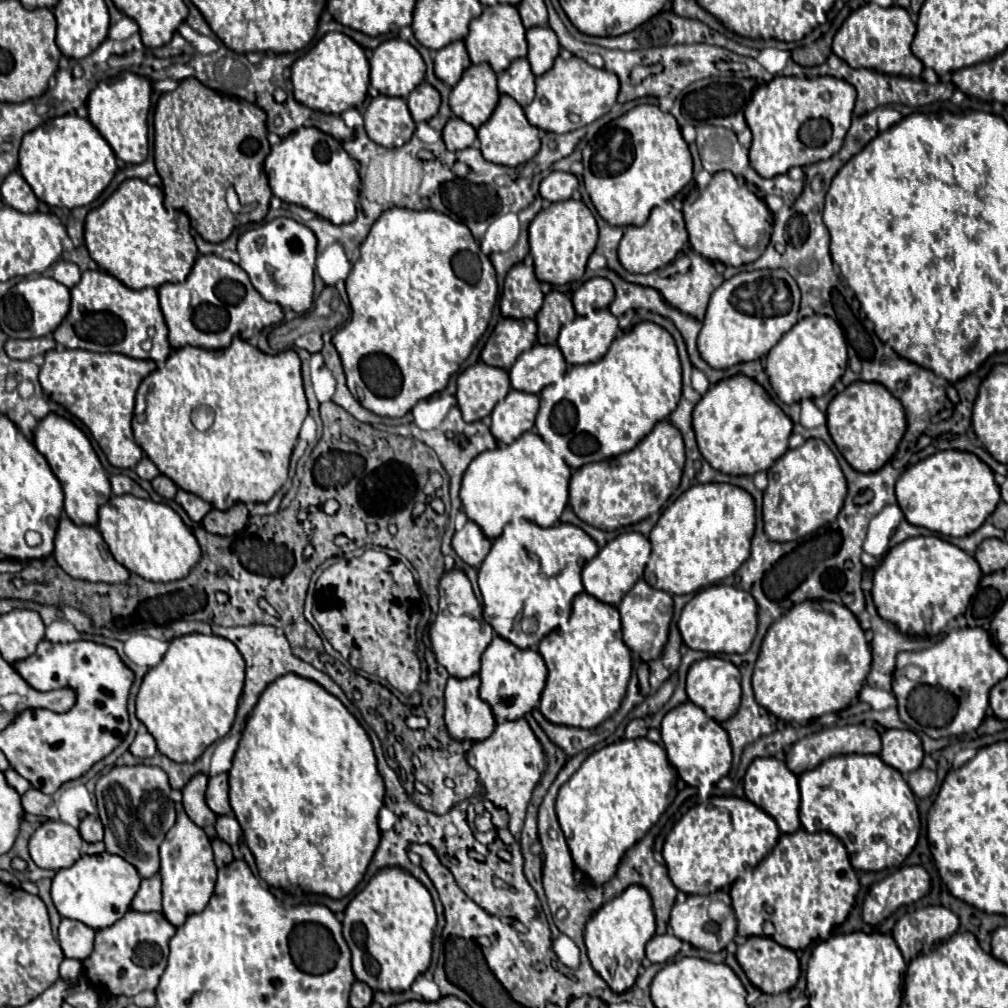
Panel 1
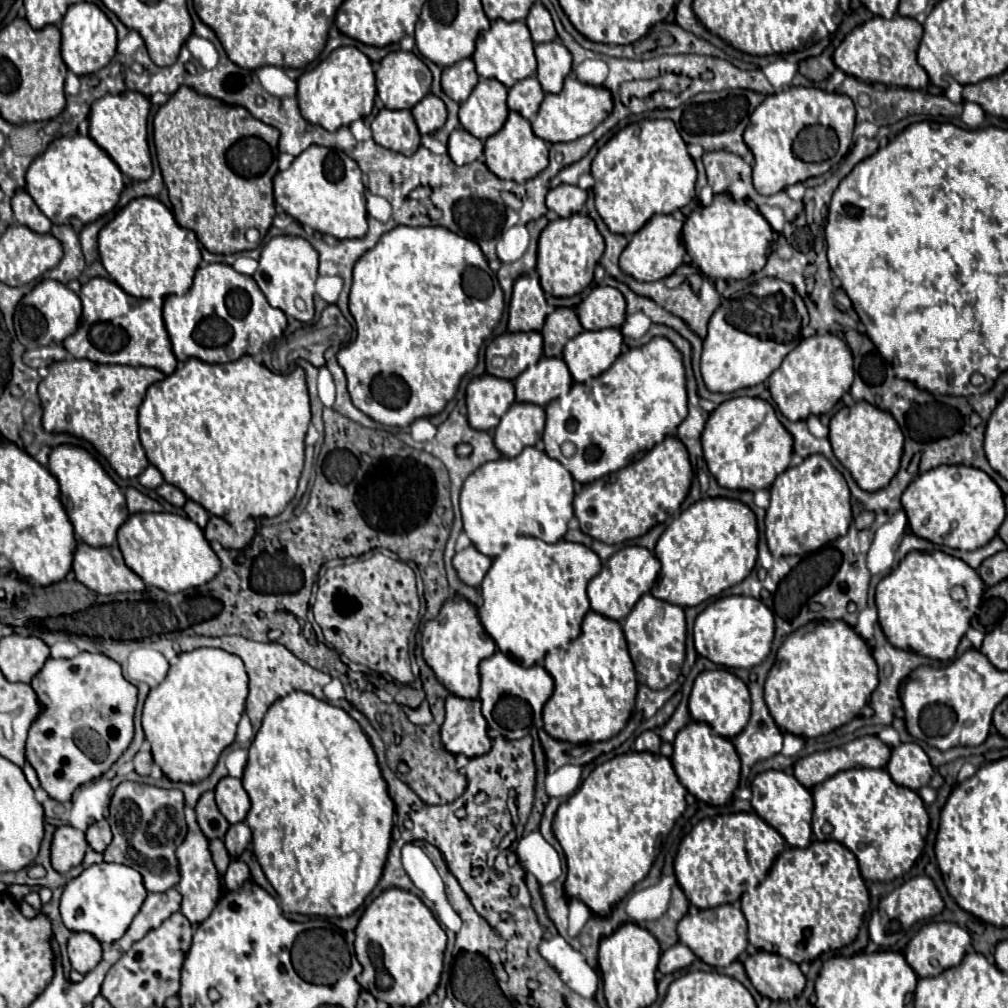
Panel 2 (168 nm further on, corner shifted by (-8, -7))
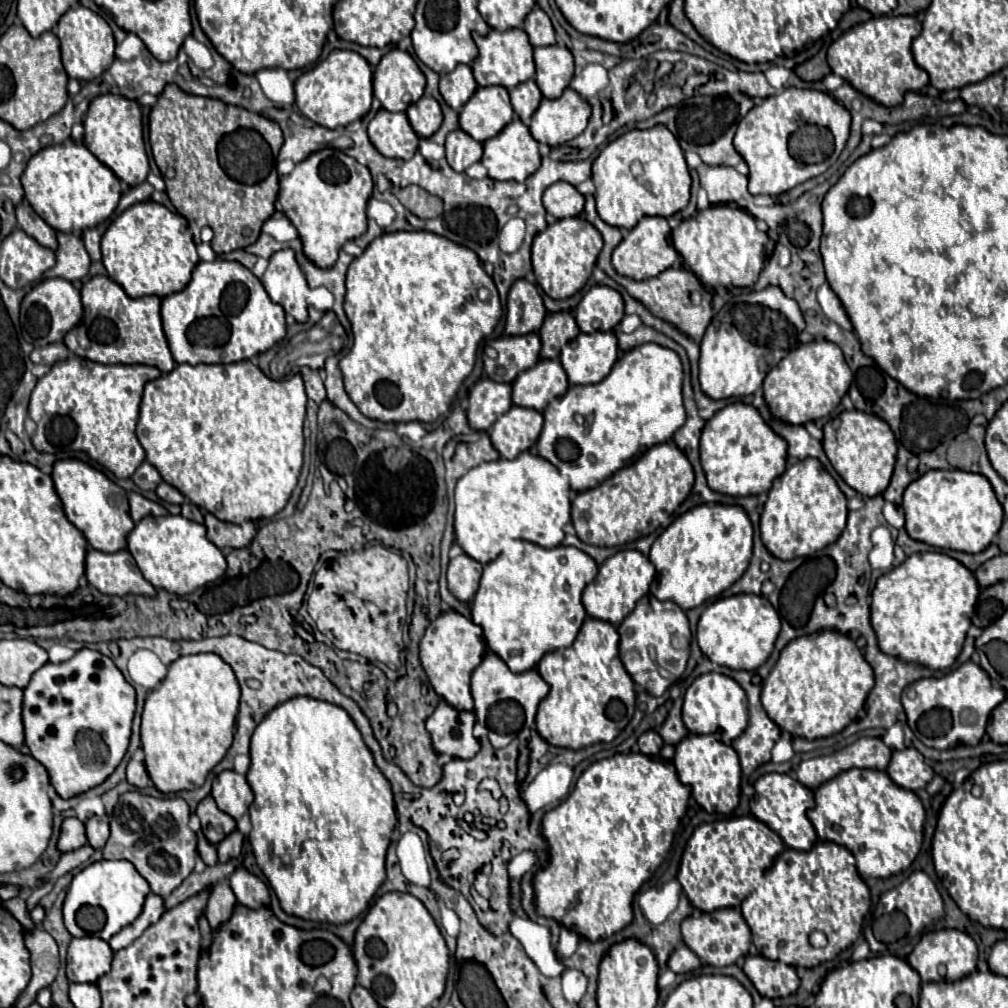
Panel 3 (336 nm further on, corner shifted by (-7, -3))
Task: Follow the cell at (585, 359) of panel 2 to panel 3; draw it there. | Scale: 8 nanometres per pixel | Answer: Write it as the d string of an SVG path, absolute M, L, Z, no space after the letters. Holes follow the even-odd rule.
M612 331L580 333L560 353L560 363L572 385L600 383L618 357L618 341Z

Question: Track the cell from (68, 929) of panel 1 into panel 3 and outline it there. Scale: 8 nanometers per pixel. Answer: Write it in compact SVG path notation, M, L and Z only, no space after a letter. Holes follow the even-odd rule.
M92 935L72 939L68 947L66 977L70 983L96 983L110 971L112 957L114 951L102 939L94 939Z

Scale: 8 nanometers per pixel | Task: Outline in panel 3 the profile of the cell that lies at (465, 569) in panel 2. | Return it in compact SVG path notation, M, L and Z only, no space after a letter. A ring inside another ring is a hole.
M462 553L456 559L450 559L446 577L448 577L450 593L458 601L468 603L478 589L478 583L482 577L482 565L478 561L474 561L472 557Z

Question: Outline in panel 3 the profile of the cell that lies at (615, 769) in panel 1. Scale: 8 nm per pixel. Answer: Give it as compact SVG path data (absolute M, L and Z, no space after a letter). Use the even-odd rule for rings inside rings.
M618 753L590 765L578 777L566 801L546 811L542 817L542 837L546 839L550 859L548 865L538 869L538 873L532 877L536 913L558 921L562 927L592 943L628 927L634 919L632 901L638 889L664 861L672 845L676 827L686 813L688 797L690 787L680 783L674 763L660 757L648 757L642 753ZM654 807L658 807L658 811L654 813L656 819L650 825L650 815Z

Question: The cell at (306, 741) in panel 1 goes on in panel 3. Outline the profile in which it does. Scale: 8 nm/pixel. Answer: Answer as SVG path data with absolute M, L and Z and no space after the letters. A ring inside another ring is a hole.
M310 697L288 699L286 703L278 705L270 715L266 715L262 719L262 723L256 727L256 731L252 735L252 743L250 743L250 759L252 759L252 763L250 763L250 769L246 773L246 779L254 791L254 803L250 805L250 819L252 819L250 843L252 843L256 863L262 869L262 873L266 875L270 887L274 889L274 893L280 901L280 907L288 915L296 915L296 917L306 919L306 921L334 923L334 925L342 925L342 923L352 921L364 909L368 909L378 887L386 879L384 859L386 859L386 849L388 849L390 839L392 839L392 831L396 827L396 809L394 809L390 783L378 771L370 749L362 741L360 731L354 727L354 721L350 719L350 715L346 715L346 711L342 711L342 707L338 707L334 703L326 703L326 701L318 701L318 699L310 699Z

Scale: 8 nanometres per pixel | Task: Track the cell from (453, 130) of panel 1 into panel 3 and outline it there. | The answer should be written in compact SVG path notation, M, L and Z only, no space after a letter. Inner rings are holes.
M456 129L446 137L446 161L454 171L466 171L472 163L480 161L480 157L482 145L462 129Z

